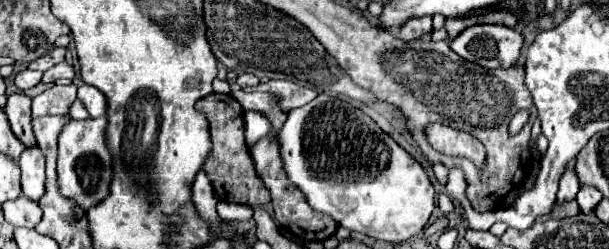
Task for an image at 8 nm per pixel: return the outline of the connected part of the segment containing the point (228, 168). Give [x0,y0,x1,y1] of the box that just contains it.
[196,93,270,207]

